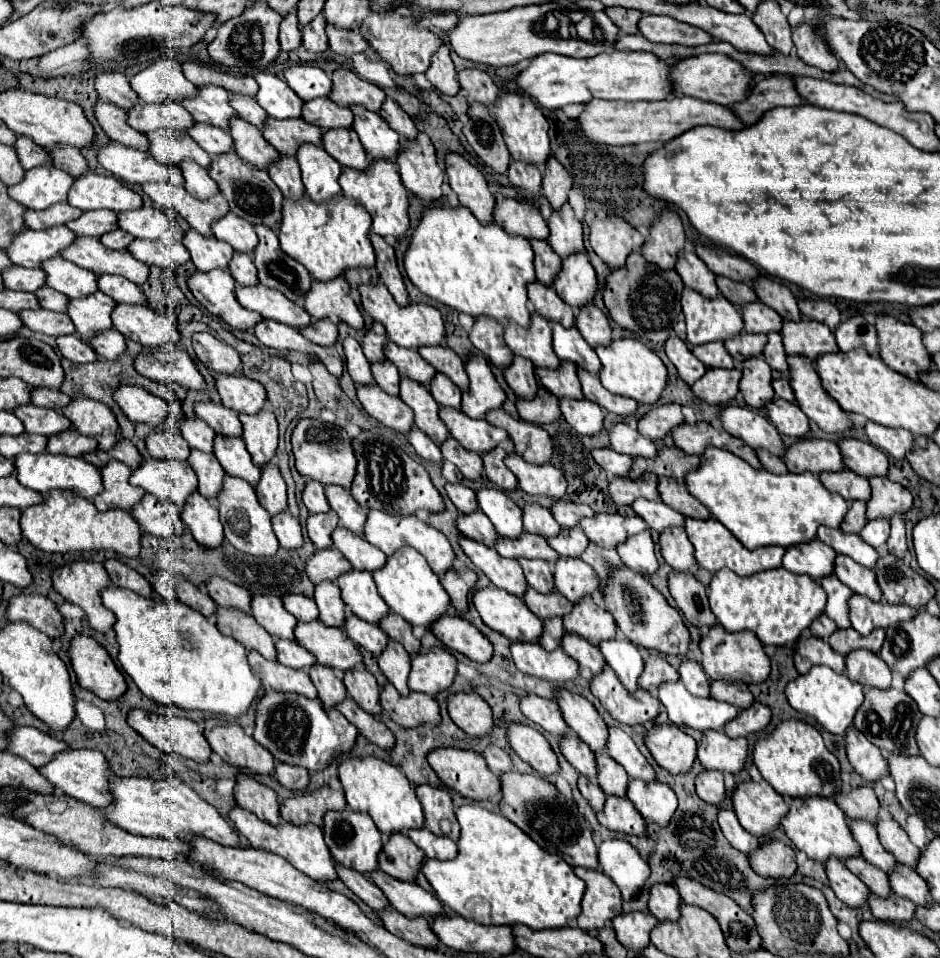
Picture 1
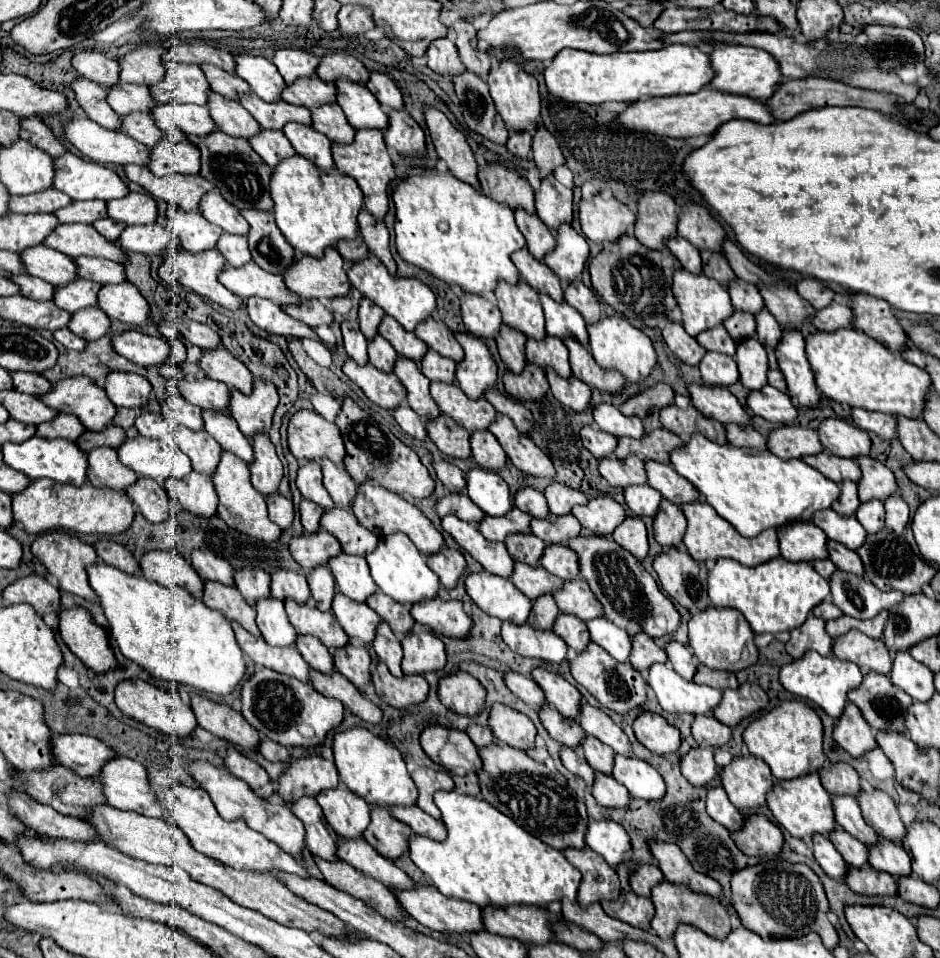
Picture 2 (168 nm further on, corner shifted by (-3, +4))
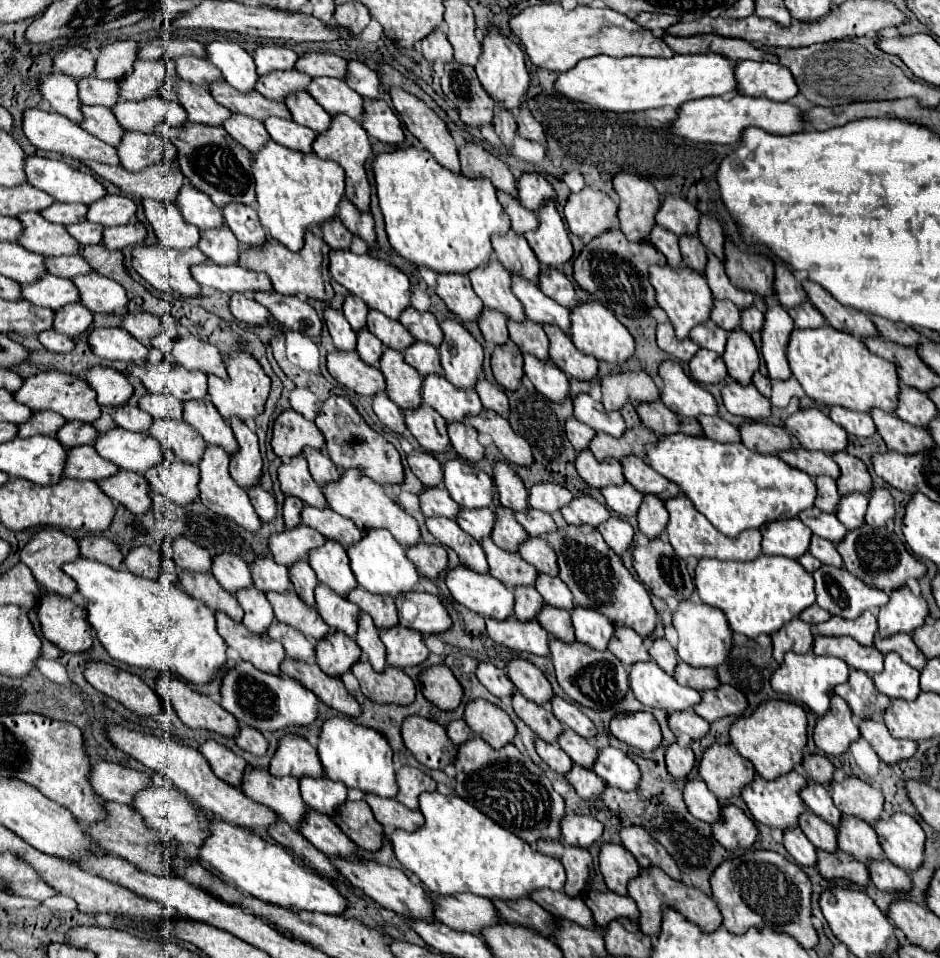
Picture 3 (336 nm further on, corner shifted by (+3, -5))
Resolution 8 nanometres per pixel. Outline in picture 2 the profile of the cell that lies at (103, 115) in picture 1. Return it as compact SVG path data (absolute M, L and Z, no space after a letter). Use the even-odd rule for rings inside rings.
M78 78L72 84L76 98L82 106L82 110L86 112L86 116L94 122L98 122L100 126L108 128L108 130L120 130L120 122L122 118L106 104L106 90L98 84L94 84L92 80L86 78Z

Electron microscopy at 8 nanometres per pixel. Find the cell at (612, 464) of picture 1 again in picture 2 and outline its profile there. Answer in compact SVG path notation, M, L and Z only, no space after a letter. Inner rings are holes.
M584 426L580 430L580 438L582 444L596 456L596 458L612 458L614 456L614 448L618 446L618 440L602 430L594 430L590 426Z

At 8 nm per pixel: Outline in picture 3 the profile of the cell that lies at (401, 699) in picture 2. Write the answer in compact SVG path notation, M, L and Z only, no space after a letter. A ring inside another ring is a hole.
M358 661L352 665L352 673L360 681L362 693L376 703L408 705L414 701L414 683L402 669L386 665L384 673L376 673L368 661Z

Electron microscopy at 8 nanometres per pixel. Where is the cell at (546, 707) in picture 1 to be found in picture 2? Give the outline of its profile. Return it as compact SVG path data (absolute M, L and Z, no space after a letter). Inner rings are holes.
M508 672L504 676L504 682L514 692L514 696L524 700L528 706L534 706L536 710L540 710L546 704L542 688L532 678L526 678L526 676L516 674L516 672Z

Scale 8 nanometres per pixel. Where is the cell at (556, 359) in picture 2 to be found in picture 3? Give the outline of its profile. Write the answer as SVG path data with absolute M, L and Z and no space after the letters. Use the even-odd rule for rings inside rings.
M508 319L510 339L520 347L522 353L532 353L538 359L548 359L548 337L540 323L528 321L512 321Z

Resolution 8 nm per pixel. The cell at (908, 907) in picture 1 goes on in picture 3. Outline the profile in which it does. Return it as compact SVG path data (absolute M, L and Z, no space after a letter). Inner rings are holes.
M816 849L816 869L824 879L848 879L852 883L858 885L868 885L870 877L868 877L868 869L864 863L856 861L852 855L844 853L844 851L836 851L836 853L824 853L822 849Z

